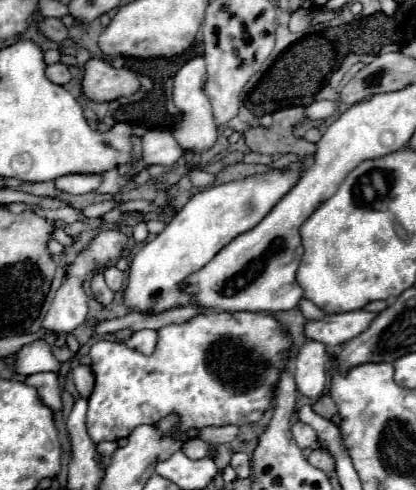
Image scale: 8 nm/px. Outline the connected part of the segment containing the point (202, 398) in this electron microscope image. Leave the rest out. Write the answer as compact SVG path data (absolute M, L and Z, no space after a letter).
M201 313L193 319L167 325L157 331L157 347L151 355L143 355L129 349L119 341L97 341L91 351L91 371L95 375L95 387L87 409L87 433L93 443L119 441L129 437L139 425L157 425L167 415L179 417L179 427L171 431L173 439L187 435L189 431L201 431L203 427L221 425L247 425L257 421L275 399L275 387L285 369L285 359L291 351L291 337L281 327L273 313Z

